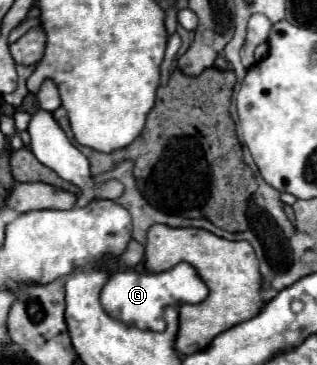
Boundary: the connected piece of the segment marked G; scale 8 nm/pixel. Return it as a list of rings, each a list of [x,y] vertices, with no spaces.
[[[177,263],[173,269],[161,271],[161,273],[149,273],[149,271],[113,271],[105,283],[105,287],[101,289],[101,305],[105,309],[107,315],[111,315],[113,319],[125,323],[125,325],[133,325],[139,329],[151,329],[151,331],[165,331],[165,319],[163,319],[163,311],[169,305],[197,305],[201,303],[205,297],[209,295],[207,285],[203,283],[203,279],[199,277],[199,273],[195,271],[195,267],[191,267],[189,263]]]

